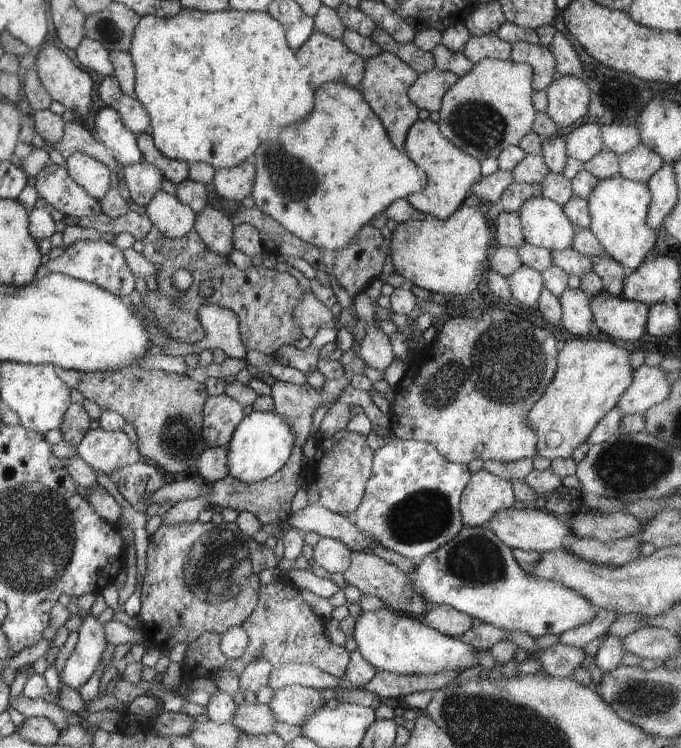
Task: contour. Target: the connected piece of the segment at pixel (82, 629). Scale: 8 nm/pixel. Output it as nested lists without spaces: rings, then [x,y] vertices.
[[[77,598],[79,620],[78,642],[74,651],[66,660],[64,668],[59,672],[61,687],[66,684],[70,688],[80,688],[92,676],[96,676],[96,666],[102,663],[102,651],[107,640],[103,624],[90,613],[90,599]]]

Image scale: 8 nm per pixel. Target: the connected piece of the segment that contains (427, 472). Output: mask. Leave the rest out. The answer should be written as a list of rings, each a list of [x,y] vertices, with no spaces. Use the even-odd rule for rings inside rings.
[[[397,438],[394,442],[374,451],[372,476],[368,479],[362,504],[351,519],[377,544],[401,554],[404,558],[410,558],[419,565],[426,555],[436,552],[443,544],[456,538],[464,530],[460,504],[470,476],[467,465],[447,461],[438,452],[436,445],[414,439]]]

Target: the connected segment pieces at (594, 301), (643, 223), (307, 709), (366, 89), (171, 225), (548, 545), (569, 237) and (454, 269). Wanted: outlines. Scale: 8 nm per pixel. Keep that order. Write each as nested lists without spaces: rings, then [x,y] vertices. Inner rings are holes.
[[[600,291],[591,300],[593,321],[614,340],[638,340],[646,332],[649,305]]]
[[[616,175],[599,180],[586,200],[591,218],[589,229],[604,247],[605,254],[635,271],[656,244],[656,232],[647,220],[652,204],[652,192],[648,185]]]
[[[288,685],[273,692],[267,707],[278,722],[299,725],[317,708],[334,702],[324,702],[318,689],[302,685]]]
[[[382,51],[380,55],[373,56],[372,59],[365,59],[365,74],[359,84],[359,90],[364,94],[373,113],[381,120],[388,138],[398,150],[404,150],[409,128],[419,119],[419,108],[408,95],[409,88],[417,82],[419,75],[401,57],[388,51]]]
[[[160,189],[145,206],[146,216],[152,224],[167,237],[179,239],[194,230],[197,212],[187,204],[182,204],[176,195]]]
[[[516,507],[505,508],[494,515],[492,520],[487,524],[487,528],[492,529],[498,540],[509,545],[511,549],[522,549],[525,551],[550,552],[562,546],[562,538],[570,534],[570,528],[566,522],[558,520],[556,514],[548,514],[542,510],[533,507],[517,509]]]
[[[545,196],[534,197],[517,213],[526,243],[549,251],[573,246],[576,226],[557,202]]]
[[[462,205],[448,219],[429,216],[424,220],[398,223],[391,237],[393,272],[405,279],[409,286],[424,288],[428,292],[436,292],[436,294],[442,292],[452,296],[467,295],[476,292],[482,280],[487,280],[491,271],[489,256],[495,245],[498,245],[498,241],[497,224],[494,224],[494,220],[490,220],[486,212]]]

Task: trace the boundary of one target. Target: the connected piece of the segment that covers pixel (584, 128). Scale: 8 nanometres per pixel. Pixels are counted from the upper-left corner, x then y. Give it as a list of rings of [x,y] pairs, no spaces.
[[[589,120],[565,134],[565,145],[568,158],[585,163],[604,150],[601,126]]]

